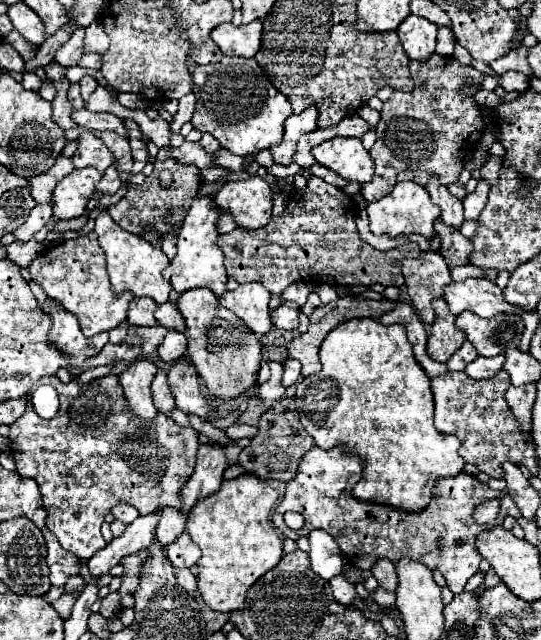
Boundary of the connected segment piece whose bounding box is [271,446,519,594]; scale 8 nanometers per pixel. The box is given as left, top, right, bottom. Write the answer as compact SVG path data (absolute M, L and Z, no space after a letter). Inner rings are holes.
M313 446L303 456L295 478L287 482L285 498L273 512L273 524L291 540L297 540L299 536L309 536L309 532L315 528L329 532L337 540L347 562L359 570L369 570L381 558L387 558L391 562L399 562L401 558L417 560L429 570L439 570L447 580L445 586L453 594L459 594L465 588L467 580L479 570L479 564L483 560L477 554L475 540L477 534L483 532L487 526L479 526L473 522L471 514L475 506L483 500L499 498L501 512L495 520L495 526L503 524L505 516L509 514L515 518L519 516L519 508L511 500L511 496L491 490L485 482L465 472L457 476L437 478L433 486L433 498L429 506L425 506L421 512L401 512L399 508L387 504L363 502L351 494L353 484L361 478L361 470L363 466L357 454L347 452L339 446L331 450L321 450L319 446ZM289 510L303 514L305 524L301 530L291 530L283 522L283 514ZM437 540L443 542L443 552L435 548Z

